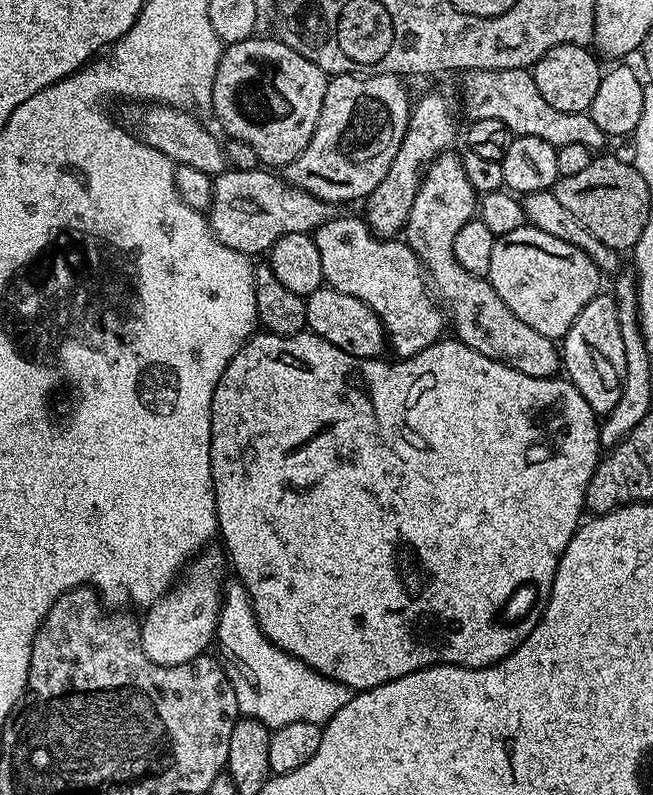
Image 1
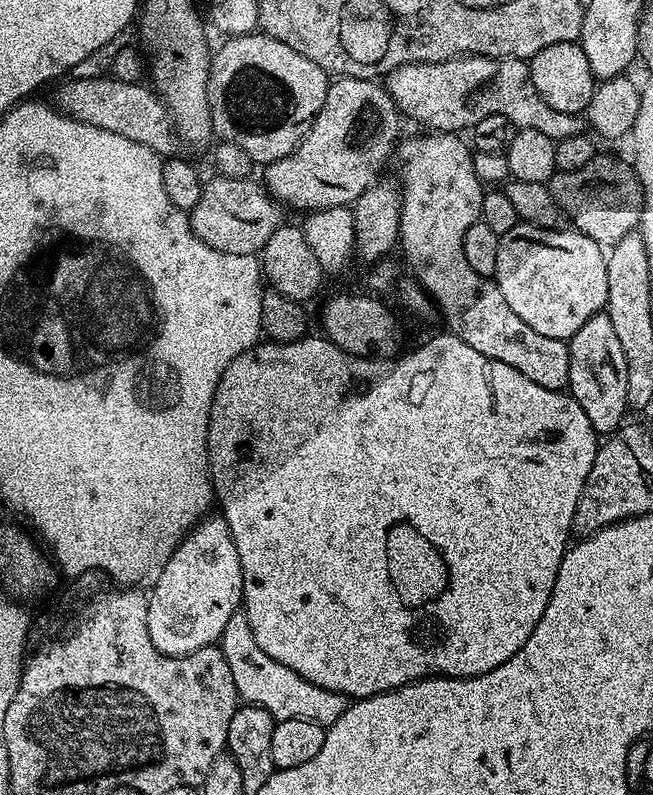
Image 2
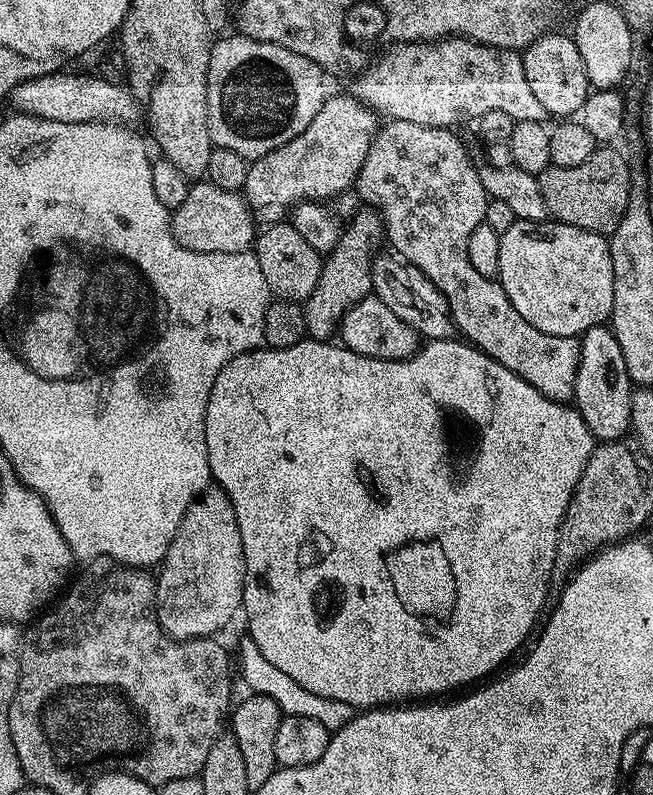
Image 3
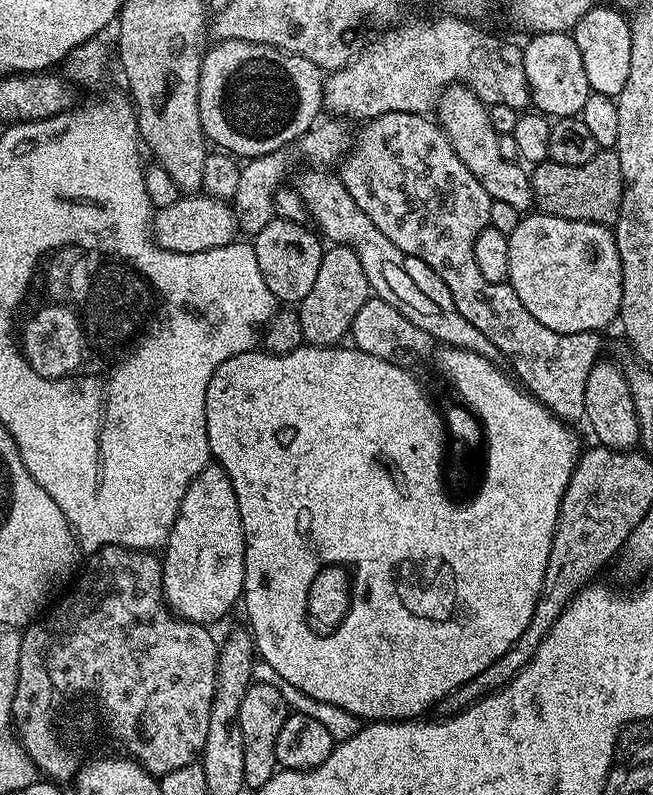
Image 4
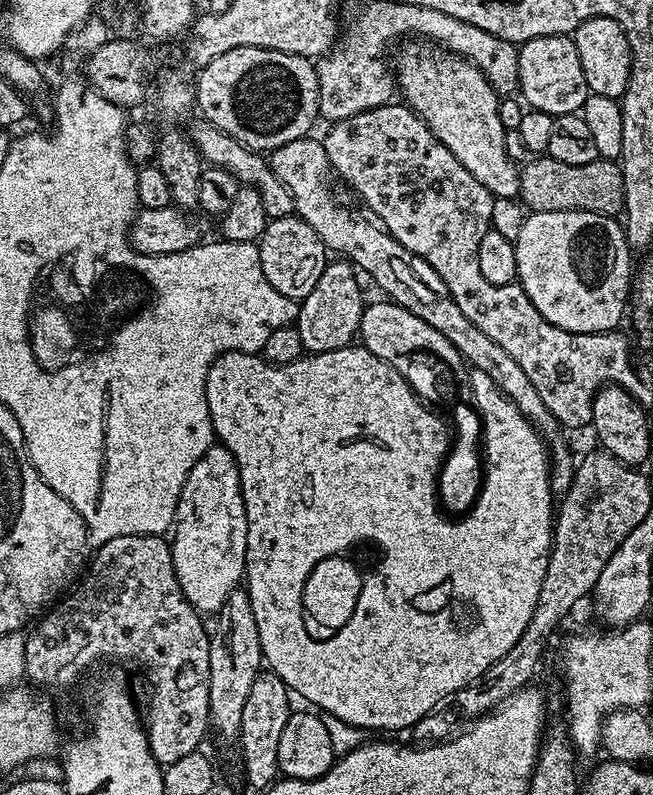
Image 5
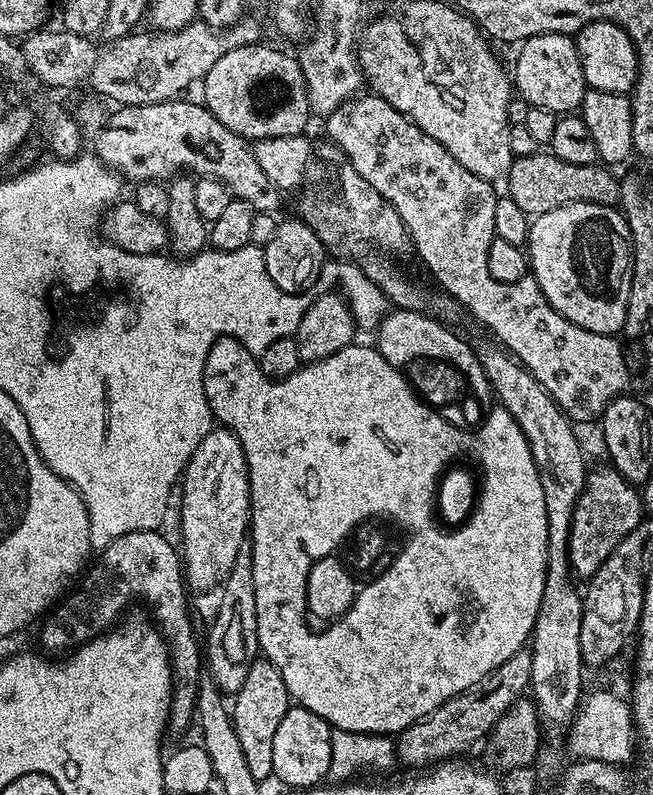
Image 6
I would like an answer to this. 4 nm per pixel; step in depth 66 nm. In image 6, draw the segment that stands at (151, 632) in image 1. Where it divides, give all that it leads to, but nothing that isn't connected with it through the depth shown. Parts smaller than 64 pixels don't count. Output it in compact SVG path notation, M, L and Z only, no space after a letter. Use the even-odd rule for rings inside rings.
M214 426L206 434L206 438L202 438L202 442L198 442L198 450L194 450L194 454L190 458L190 462L182 473L182 488L184 484L184 493L180 496L180 536L184 539L184 548L182 544L182 567L184 569L186 584L193 593L208 592L212 587L219 585L228 575L231 567L234 566L234 560L238 555L239 547L245 542L250 532L250 490L248 489L248 467L246 466L246 458L242 446L238 442L238 438L229 428L223 426Z

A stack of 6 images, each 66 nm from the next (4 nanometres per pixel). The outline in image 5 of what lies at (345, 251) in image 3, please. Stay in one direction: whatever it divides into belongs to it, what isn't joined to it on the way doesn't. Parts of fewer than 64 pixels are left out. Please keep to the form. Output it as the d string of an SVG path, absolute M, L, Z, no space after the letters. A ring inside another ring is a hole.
M333 259L322 270L322 278L318 278L314 290L299 301L294 327L298 330L298 338L302 338L305 353L346 348L357 339L366 299L356 276L357 269L347 259Z

